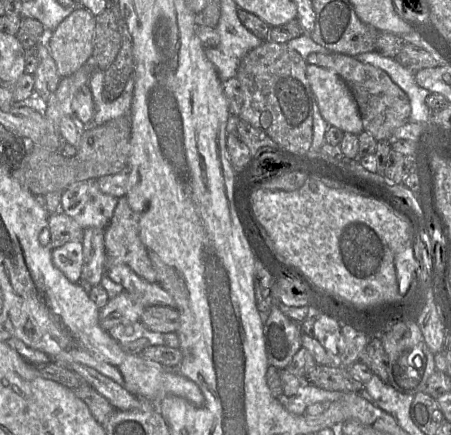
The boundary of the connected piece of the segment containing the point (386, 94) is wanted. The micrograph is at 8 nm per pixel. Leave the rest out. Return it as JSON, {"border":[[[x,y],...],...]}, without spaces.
{"border":[[[337,52],[311,53],[306,63],[333,70],[343,79],[357,103],[364,131],[370,133],[376,141],[398,140],[393,139],[392,134],[395,129],[409,122],[410,103],[406,93],[391,80],[385,71],[362,63],[354,56]]]}

